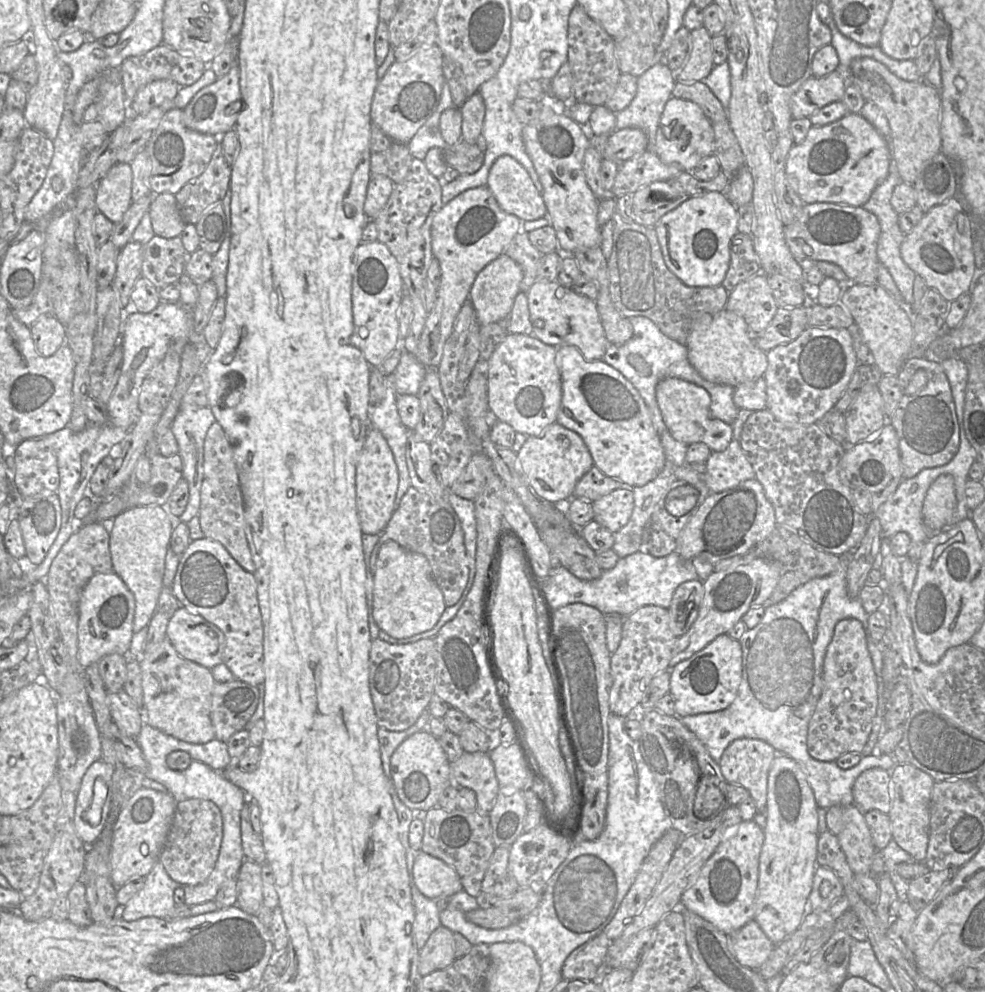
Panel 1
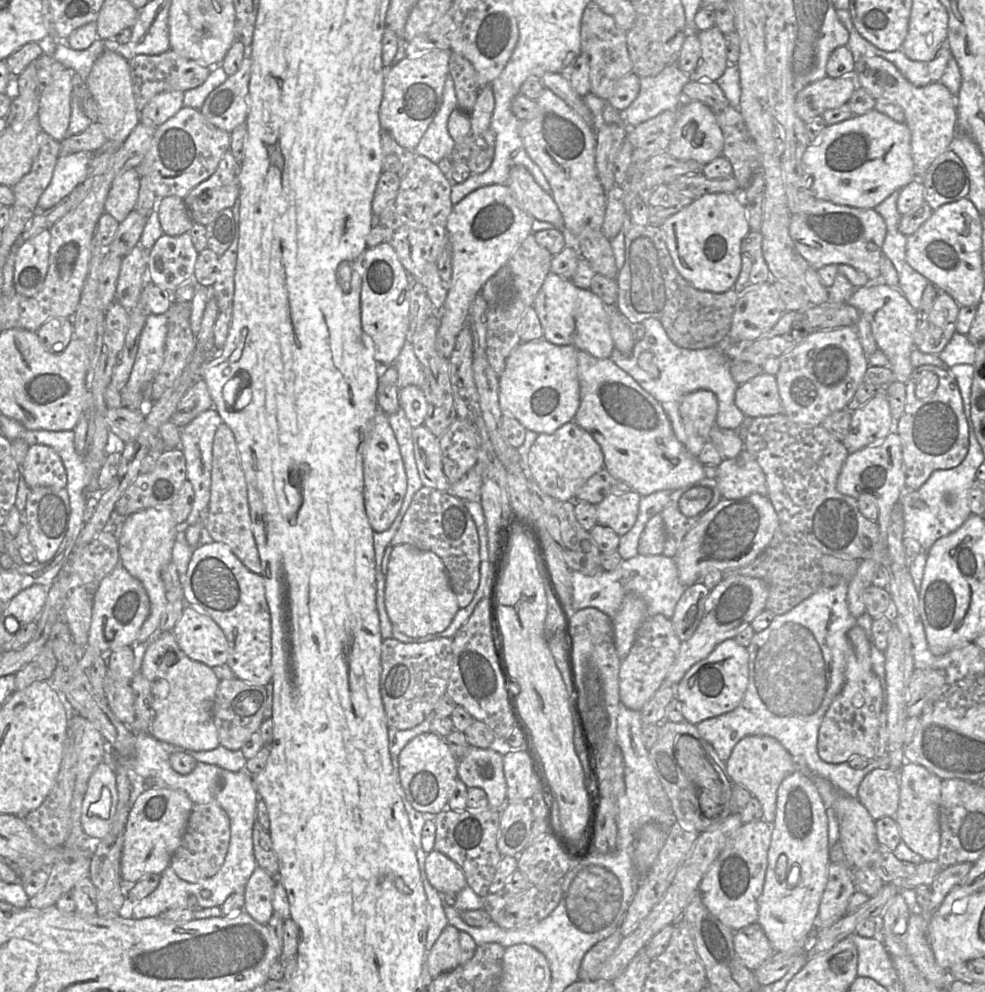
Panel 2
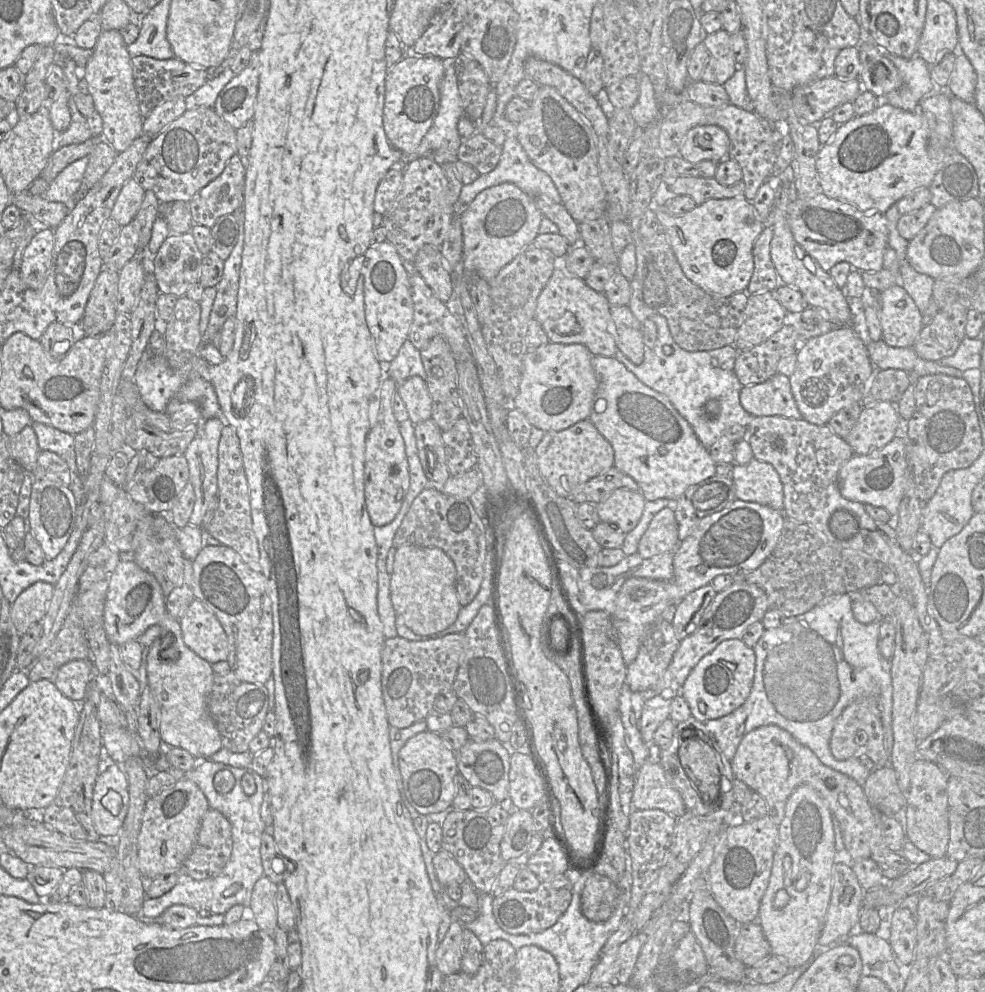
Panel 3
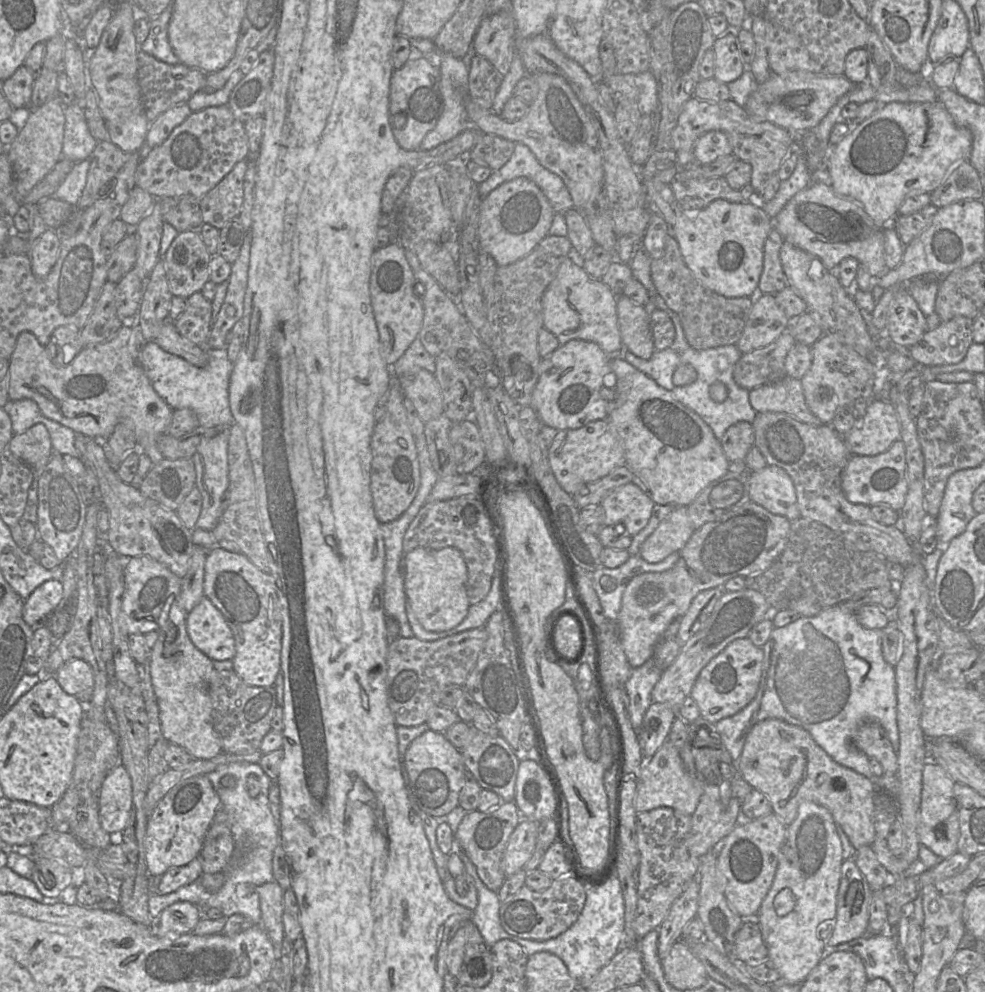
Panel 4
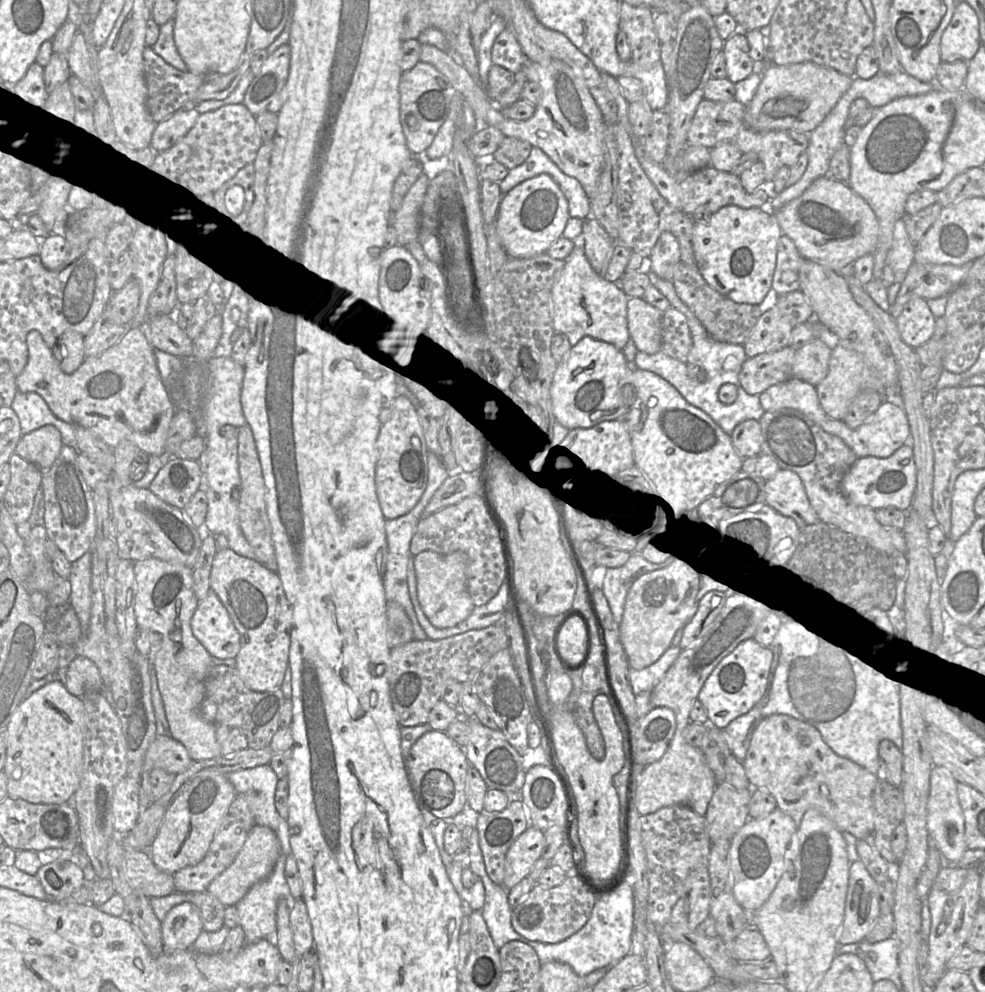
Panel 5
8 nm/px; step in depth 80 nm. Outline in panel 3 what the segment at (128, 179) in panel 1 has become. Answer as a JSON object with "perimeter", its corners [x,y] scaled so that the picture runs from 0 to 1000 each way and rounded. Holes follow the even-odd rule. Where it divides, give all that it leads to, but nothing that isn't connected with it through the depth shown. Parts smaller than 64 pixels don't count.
{"perimeter":[[[135,179],[124,189],[115,208],[113,219],[124,229],[137,221],[145,203],[147,192]]]}

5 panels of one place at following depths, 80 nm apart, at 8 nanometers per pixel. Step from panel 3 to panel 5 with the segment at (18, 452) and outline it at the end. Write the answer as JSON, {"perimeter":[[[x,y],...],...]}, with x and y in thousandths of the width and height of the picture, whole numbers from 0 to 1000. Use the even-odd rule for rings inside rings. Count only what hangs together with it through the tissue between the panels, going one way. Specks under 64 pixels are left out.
{"perimeter":[[[46,428],[22,439],[14,457],[42,474],[47,474],[57,465],[63,451],[62,438],[58,431]]]}

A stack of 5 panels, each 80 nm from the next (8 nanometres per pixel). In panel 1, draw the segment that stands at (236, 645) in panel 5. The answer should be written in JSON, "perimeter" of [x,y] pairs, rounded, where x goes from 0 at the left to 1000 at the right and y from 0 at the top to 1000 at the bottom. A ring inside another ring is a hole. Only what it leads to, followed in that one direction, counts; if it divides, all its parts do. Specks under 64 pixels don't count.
{"perimeter":[[[182,612],[175,620],[169,643],[186,663],[215,675],[226,668],[228,641],[207,622]]]}

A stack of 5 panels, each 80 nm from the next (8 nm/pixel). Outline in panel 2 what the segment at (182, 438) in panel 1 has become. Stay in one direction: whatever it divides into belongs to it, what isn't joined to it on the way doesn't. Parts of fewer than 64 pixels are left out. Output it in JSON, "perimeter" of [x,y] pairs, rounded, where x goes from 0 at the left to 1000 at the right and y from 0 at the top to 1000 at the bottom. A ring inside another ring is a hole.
{"perimeter":[[[217,409],[205,415],[192,427],[183,432],[183,452],[189,464],[189,483],[195,488],[197,494],[197,505],[188,529],[196,529],[201,526],[202,519],[206,513],[211,512],[214,499],[214,475],[216,463],[216,446],[221,430],[226,426]]]}

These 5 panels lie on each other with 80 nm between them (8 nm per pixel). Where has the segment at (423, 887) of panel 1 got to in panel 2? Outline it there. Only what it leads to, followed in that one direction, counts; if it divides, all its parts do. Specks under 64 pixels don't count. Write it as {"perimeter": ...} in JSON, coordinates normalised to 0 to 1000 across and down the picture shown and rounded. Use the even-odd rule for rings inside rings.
{"perimeter":[[[443,857],[434,860],[430,878],[437,892],[446,900],[464,900],[474,892],[468,875],[452,861]]]}

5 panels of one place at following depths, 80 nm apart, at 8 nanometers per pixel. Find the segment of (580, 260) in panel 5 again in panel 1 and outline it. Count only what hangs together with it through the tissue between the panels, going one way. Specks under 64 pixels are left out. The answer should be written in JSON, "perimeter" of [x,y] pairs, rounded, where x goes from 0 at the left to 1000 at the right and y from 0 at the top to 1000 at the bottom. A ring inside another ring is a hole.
{"perimeter":[[[546,282],[535,296],[540,338],[558,349],[585,350],[598,364],[611,363],[618,346],[606,314],[604,302],[588,297],[565,283]]]}

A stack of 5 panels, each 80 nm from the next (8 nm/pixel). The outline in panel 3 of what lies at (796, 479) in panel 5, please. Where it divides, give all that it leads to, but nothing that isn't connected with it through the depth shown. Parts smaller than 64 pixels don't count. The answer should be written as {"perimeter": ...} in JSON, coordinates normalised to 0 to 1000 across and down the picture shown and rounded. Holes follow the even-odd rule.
{"perimeter":[[[764,462],[758,468],[745,468],[742,482],[747,504],[768,506],[795,514],[795,489],[787,472]]]}

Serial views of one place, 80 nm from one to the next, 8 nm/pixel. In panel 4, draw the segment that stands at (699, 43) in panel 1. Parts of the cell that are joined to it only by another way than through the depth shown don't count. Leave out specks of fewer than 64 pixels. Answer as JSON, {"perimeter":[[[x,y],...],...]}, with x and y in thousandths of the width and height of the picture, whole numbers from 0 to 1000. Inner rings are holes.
{"perimeter":[[[747,31],[727,37],[723,49],[726,53],[724,79],[738,85],[754,75],[757,67],[752,57]]]}

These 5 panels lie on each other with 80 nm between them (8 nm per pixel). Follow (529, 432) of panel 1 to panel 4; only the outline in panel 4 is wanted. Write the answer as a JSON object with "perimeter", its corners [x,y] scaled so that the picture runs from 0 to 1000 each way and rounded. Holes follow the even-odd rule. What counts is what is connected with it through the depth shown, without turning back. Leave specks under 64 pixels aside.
{"perimeter":[[[581,343],[578,344],[574,347],[569,348],[561,356],[559,356],[557,359],[555,360],[550,360],[549,365],[548,365],[548,378],[546,381],[546,384],[541,392],[540,395],[540,399],[539,399],[539,405],[538,405],[538,410],[544,415],[544,417],[546,418],[546,420],[548,421],[549,425],[551,428],[560,430],[565,432],[566,434],[570,433],[580,433],[580,432],[586,432],[589,431],[595,427],[597,427],[598,425],[601,424],[605,424],[605,423],[610,423],[610,422],[615,422],[616,419],[625,411],[625,405],[624,405],[624,397],[625,397],[625,391],[624,391],[624,387],[625,387],[625,379],[623,376],[621,376],[620,370],[619,370],[619,364],[620,361],[626,361],[626,360],[618,360],[618,358],[616,358],[606,347],[599,345],[599,344],[595,344],[595,343]]]}

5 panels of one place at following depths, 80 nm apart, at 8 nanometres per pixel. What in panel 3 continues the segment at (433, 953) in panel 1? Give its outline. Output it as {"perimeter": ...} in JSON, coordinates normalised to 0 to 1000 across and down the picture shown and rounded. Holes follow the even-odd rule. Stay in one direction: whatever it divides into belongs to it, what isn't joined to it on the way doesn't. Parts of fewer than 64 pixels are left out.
{"perimeter":[[[465,928],[458,930],[442,961],[442,976],[451,984],[467,980],[469,966],[469,940]]]}

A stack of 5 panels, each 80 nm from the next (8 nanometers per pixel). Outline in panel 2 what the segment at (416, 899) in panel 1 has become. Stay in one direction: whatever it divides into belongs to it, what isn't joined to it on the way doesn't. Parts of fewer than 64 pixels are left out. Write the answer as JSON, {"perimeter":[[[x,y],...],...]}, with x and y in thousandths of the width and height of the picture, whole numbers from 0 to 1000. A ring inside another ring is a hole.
{"perimeter":[[[422,855],[423,866],[427,878],[428,889],[434,903],[434,955],[440,954],[450,936],[455,932],[448,907],[448,900],[440,895],[435,889],[431,878],[431,865],[434,860],[428,855]]]}

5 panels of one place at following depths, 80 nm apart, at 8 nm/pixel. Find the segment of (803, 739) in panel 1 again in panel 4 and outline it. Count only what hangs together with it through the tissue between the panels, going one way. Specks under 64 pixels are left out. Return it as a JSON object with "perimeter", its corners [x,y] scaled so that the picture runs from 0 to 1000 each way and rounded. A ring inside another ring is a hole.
{"perimeter":[[[851,609],[835,615],[827,621],[812,622],[806,627],[799,629],[798,631],[786,633],[782,639],[780,646],[773,652],[776,657],[776,664],[774,669],[774,682],[770,698],[766,704],[753,716],[744,722],[735,724],[726,729],[726,733],[732,742],[735,752],[741,759],[743,766],[747,768],[754,757],[754,753],[760,740],[761,736],[771,728],[778,725],[793,725],[802,730],[814,733],[819,736],[828,749],[851,770],[858,772],[868,778],[880,783],[887,784],[887,780],[882,772],[882,763],[876,758],[869,755],[865,750],[865,743],[869,736],[877,728],[888,728],[892,730],[897,736],[901,744],[906,750],[909,758],[913,755],[913,738],[911,733],[910,725],[910,686],[909,686],[909,675],[896,662],[894,647],[895,647],[896,634],[881,634],[873,630],[870,626],[868,617],[860,614],[855,609]]]}

